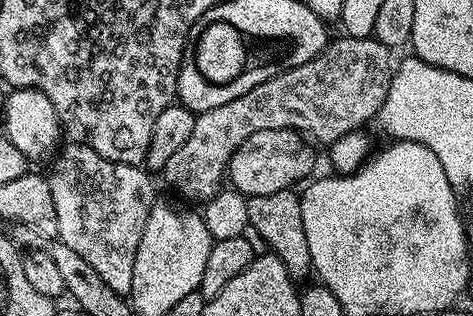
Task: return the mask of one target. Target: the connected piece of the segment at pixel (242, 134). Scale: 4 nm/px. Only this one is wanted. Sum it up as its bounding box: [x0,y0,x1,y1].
[160,34,392,202]

